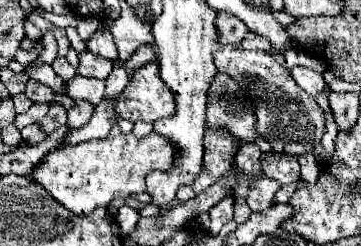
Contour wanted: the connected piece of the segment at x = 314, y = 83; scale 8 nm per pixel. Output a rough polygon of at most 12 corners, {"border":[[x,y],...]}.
{"border":[[294,67],[296,85],[312,97],[326,87],[322,75],[308,67]]}

